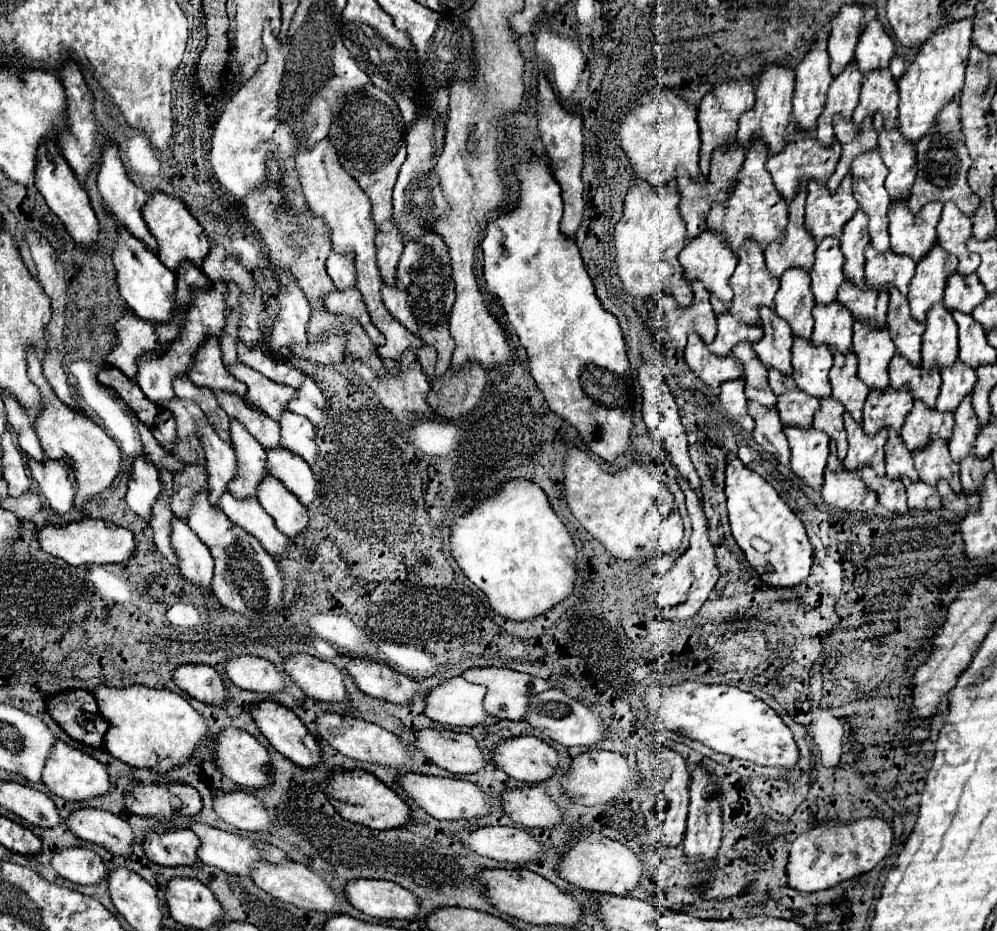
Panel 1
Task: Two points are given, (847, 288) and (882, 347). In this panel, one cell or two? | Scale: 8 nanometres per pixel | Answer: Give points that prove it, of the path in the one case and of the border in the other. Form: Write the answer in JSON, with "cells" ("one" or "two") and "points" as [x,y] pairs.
{"cells":"two","points":[[855,318],[858,318],[859,320],[864,320],[865,322],[874,324],[878,327],[884,326],[885,324]]}

